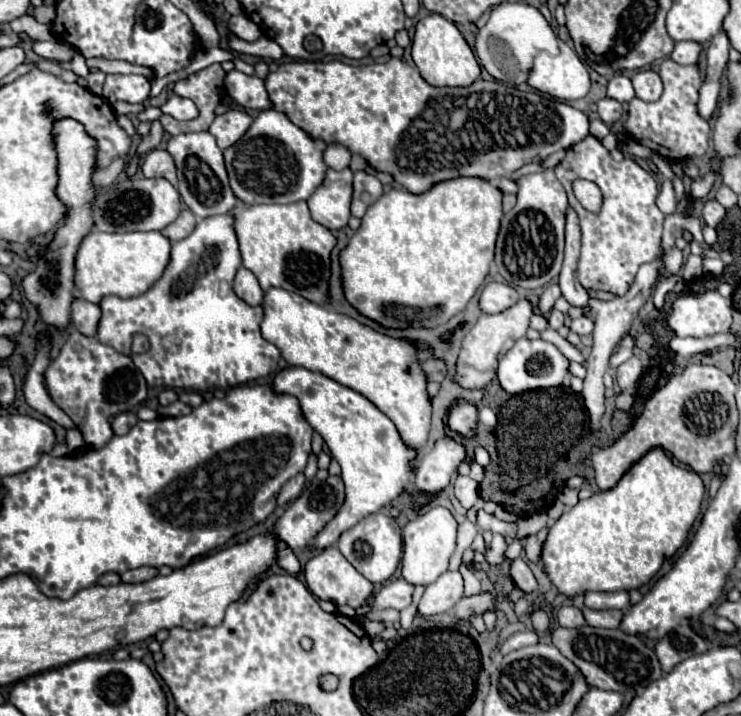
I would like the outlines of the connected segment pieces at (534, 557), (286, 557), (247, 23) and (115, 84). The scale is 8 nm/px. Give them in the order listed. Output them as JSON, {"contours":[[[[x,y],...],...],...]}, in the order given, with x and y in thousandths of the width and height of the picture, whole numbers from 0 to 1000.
{"contours":[[[[734,737],[734,740],[729,740],[726,746],[710,751],[710,763],[707,763],[707,768],[710,768],[713,782],[718,782],[721,788],[729,788],[729,777],[731,777],[731,765],[734,765],[737,749],[740,749],[740,737]]],[[[381,757],[375,760],[375,791],[391,802],[402,802],[408,796],[402,779],[391,768],[386,768],[386,763],[381,763]]],[[[321,20],[321,22],[310,22],[308,28],[308,42],[316,42],[318,50],[324,50],[327,56],[335,56],[335,59],[343,59],[354,50],[351,39],[337,28],[332,25],[332,20]]],[[[146,103],[140,115],[138,137],[148,145],[167,140],[175,145],[192,145],[200,140],[202,131],[202,112],[197,106],[184,103]]]]}

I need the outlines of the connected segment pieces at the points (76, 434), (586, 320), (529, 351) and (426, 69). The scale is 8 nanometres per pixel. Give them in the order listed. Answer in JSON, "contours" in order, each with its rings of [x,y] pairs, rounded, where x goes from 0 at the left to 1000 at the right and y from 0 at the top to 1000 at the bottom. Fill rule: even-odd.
{"contours":[[[[92,601],[89,623],[92,623],[92,634],[108,634],[113,628],[113,615],[108,601]]],[[[785,441],[785,444],[777,444],[772,447],[769,453],[769,461],[777,464],[777,466],[796,466],[802,458],[802,447],[796,441]]],[[[702,472],[699,478],[694,478],[694,483],[677,497],[675,511],[672,511],[672,531],[677,536],[677,542],[688,550],[702,550],[710,545],[723,545],[723,542],[756,542],[761,528],[769,525],[769,503],[740,475],[723,472],[723,475],[713,475],[713,472]]],[[[580,20],[561,34],[559,56],[556,56],[556,81],[575,115],[583,120],[634,120],[642,109],[648,109],[648,87],[640,78],[640,70],[615,39],[613,31],[602,28],[594,20]]]]}

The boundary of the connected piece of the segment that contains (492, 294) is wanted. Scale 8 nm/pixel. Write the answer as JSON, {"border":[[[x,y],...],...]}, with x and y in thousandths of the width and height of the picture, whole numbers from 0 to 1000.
{"border":[[[661,394],[659,399],[653,399],[650,411],[648,411],[648,430],[656,439],[675,439],[677,433],[694,427],[694,422],[699,422],[702,413],[696,408],[696,402],[686,399],[686,397],[675,397],[675,394]]]}

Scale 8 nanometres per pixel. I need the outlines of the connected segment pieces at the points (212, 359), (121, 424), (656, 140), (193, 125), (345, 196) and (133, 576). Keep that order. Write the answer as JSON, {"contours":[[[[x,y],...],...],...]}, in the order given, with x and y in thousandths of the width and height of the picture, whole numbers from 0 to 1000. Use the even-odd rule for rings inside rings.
{"contours":[[[[300,299],[275,304],[256,330],[235,338],[232,344],[229,369],[221,377],[221,385],[197,411],[175,419],[148,413],[135,422],[138,447],[132,453],[132,475],[151,483],[162,494],[175,497],[200,539],[208,542],[259,542],[275,547],[275,542],[313,542],[318,536],[332,536],[337,531],[370,522],[375,514],[378,489],[351,466],[356,430],[332,425],[313,405],[318,377],[327,372],[327,355],[316,324],[316,302]],[[186,464],[197,466],[202,475],[202,489],[194,494],[178,494],[175,489],[178,469]]],[[[165,575],[165,578],[159,578],[159,581],[154,584],[151,601],[154,601],[157,609],[165,609],[165,606],[170,606],[184,589],[186,589],[184,578],[178,578],[178,575]]],[[[899,81],[891,89],[891,109],[896,115],[896,128],[885,142],[869,142],[864,137],[850,140],[848,165],[842,170],[842,187],[853,190],[861,201],[880,207],[899,223],[920,226],[937,218],[950,218],[955,209],[958,176],[953,165],[942,156],[942,137],[947,123],[947,106],[939,89],[920,92],[907,81]]],[[[283,89],[270,101],[262,101],[248,112],[240,112],[235,120],[235,128],[240,134],[254,134],[265,145],[270,159],[267,165],[254,170],[240,170],[229,162],[219,162],[216,173],[221,184],[227,184],[229,190],[246,187],[246,184],[278,184],[291,162],[289,151],[297,145],[302,134],[302,109],[305,109],[305,101],[300,98],[300,92]]],[[[472,235],[459,240],[443,237],[437,246],[437,254],[416,277],[416,291],[421,304],[445,321],[459,321],[470,316],[470,307],[475,302],[472,285],[475,285]]],[[[189,791],[189,793],[181,793],[181,796],[170,796],[165,802],[165,813],[197,813],[197,810],[202,810],[208,804],[213,804],[211,793]]]]}

